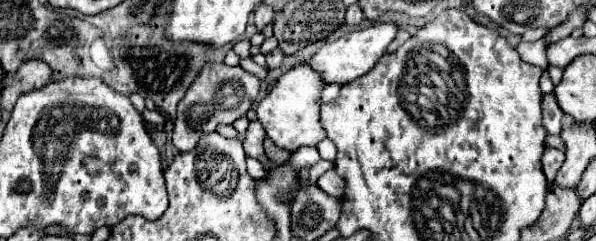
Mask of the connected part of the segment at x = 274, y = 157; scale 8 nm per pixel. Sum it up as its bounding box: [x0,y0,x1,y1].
[264,138,290,164]

